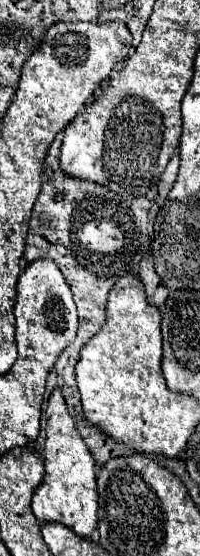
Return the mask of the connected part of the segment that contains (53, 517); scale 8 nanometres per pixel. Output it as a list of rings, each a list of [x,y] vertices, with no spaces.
[[[53,391],[47,403],[47,425],[45,425],[45,477],[35,489],[31,509],[41,523],[61,523],[73,529],[79,537],[89,539],[97,529],[99,517],[99,495],[97,495],[97,467],[95,459],[87,451],[81,435],[75,429],[71,415],[67,413],[61,391]]]

